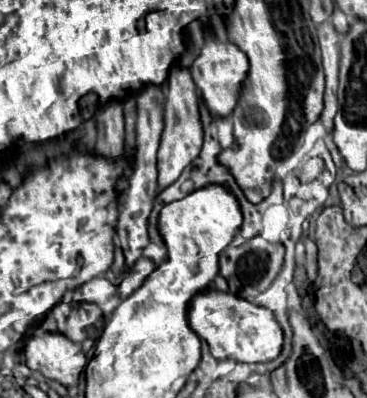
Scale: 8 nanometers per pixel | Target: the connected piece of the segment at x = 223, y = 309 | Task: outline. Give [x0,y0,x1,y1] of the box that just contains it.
[188,291,284,363]

